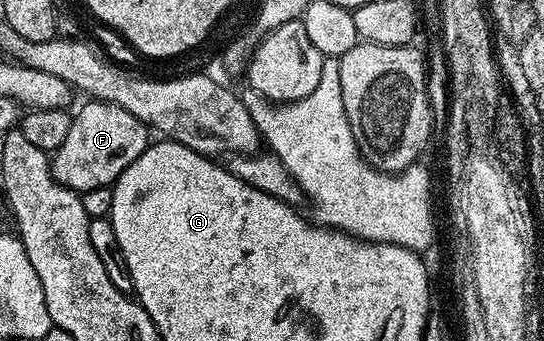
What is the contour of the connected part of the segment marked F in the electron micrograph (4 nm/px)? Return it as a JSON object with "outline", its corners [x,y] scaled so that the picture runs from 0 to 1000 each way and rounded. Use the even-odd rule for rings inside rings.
{"outline":[[[173,293],[154,299],[160,302],[145,326],[136,326],[127,399],[119,399],[119,422],[112,422],[112,434],[99,443],[94,463],[94,501],[101,525],[140,563],[188,545],[210,545],[211,531],[222,516],[222,504],[230,504],[230,493],[237,493],[237,481],[244,481],[252,469],[252,457],[259,457],[259,446],[267,446],[267,434],[274,425],[274,402],[270,405],[274,375],[265,358],[252,352],[252,340],[244,340],[244,328],[230,328],[230,317],[199,299]]]}

